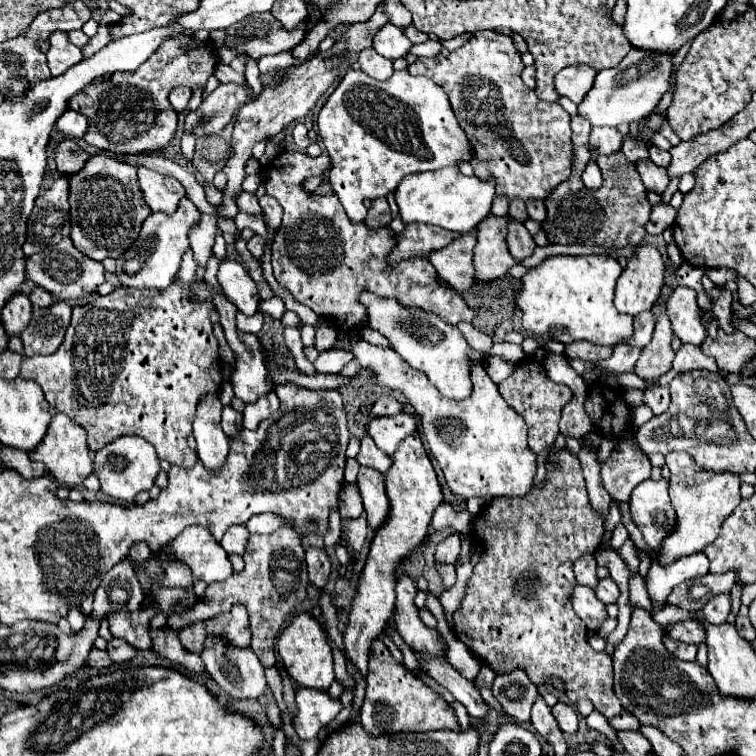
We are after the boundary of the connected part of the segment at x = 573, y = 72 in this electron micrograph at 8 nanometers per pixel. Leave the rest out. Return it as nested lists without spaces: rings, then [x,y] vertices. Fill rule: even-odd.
[[[575,64],[575,66],[563,68],[561,72],[555,74],[555,90],[561,96],[567,96],[571,102],[581,104],[581,100],[585,98],[585,92],[589,92],[589,88],[593,86],[595,76],[597,72],[587,64]]]

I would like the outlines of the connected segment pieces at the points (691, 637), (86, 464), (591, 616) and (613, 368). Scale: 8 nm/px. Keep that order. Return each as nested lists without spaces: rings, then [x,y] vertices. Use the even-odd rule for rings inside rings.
[[[693,620],[681,622],[681,624],[673,624],[667,628],[669,636],[673,636],[679,642],[687,642],[687,644],[703,644],[705,642],[705,630],[699,624],[693,624]]]
[[[59,412],[53,414],[45,440],[33,452],[29,452],[29,458],[43,462],[45,468],[57,478],[57,482],[69,484],[73,488],[83,484],[83,480],[93,472],[93,454],[85,444],[85,430],[79,424],[73,424],[69,416],[59,414]]]
[[[577,586],[573,590],[573,608],[575,608],[577,616],[587,624],[587,628],[593,630],[593,632],[599,630],[603,620],[609,618],[605,604],[601,600],[597,600],[597,596],[591,588]]]
[[[619,344],[619,346],[613,348],[613,354],[607,360],[597,362],[595,366],[599,370],[609,370],[609,372],[615,372],[615,374],[633,372],[633,366],[635,366],[639,354],[641,354],[641,348],[629,348],[629,346]]]

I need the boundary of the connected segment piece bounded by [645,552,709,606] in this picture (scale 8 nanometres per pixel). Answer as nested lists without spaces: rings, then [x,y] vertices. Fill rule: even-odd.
[[[657,552],[651,554],[651,566],[645,576],[647,594],[657,606],[663,606],[667,602],[667,596],[677,584],[709,574],[709,562],[703,552],[681,556],[673,564],[661,564],[657,556]]]

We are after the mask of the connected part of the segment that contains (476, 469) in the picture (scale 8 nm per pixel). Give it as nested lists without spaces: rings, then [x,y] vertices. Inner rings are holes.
[[[339,332],[341,348],[353,348],[355,360],[373,370],[377,384],[401,392],[421,416],[425,438],[431,454],[439,462],[445,482],[455,496],[467,498],[521,498],[535,480],[537,458],[527,444],[525,420],[503,400],[497,384],[487,376],[483,364],[473,366],[473,394],[467,400],[455,402],[443,398],[423,372],[409,368],[391,348],[373,346],[365,340],[351,342],[349,334]]]

